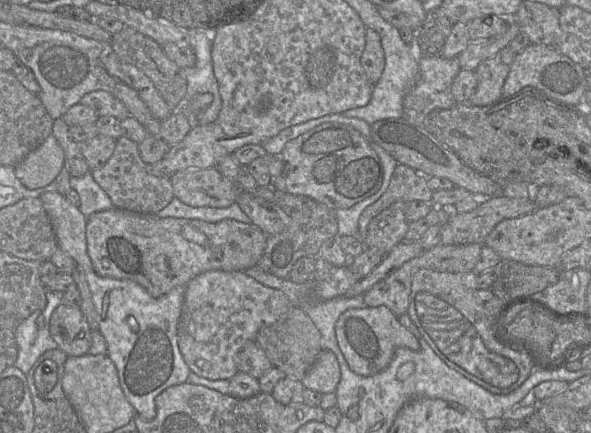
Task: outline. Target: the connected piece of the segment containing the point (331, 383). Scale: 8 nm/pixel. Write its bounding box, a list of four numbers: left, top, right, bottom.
[301,350,340,394]

